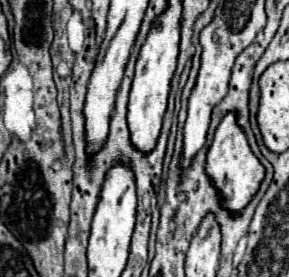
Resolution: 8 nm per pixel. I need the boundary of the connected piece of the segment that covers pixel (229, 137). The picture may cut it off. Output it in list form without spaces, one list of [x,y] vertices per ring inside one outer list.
[[[227,112],[223,116],[217,132],[215,132],[213,144],[211,144],[209,154],[207,154],[207,174],[211,176],[213,184],[221,192],[223,204],[233,212],[243,210],[249,204],[249,200],[255,196],[255,192],[259,190],[259,184],[265,176],[265,168],[261,166],[261,162],[257,160],[257,156],[249,148],[245,132],[237,124],[237,114],[235,112]]]

